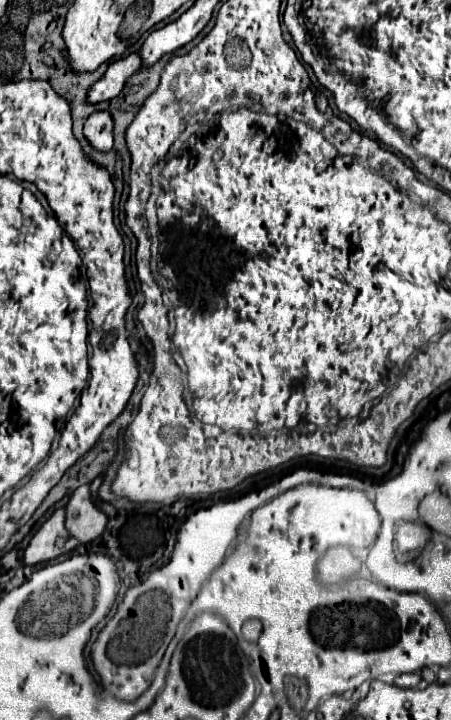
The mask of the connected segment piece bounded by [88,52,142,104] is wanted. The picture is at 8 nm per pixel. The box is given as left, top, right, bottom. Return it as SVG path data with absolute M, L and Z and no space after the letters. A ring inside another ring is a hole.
M134 52L126 58L118 58L114 62L110 62L106 74L90 88L88 92L88 100L92 104L96 102L102 102L102 100L112 100L114 96L118 96L124 86L126 86L126 80L130 76L134 76L136 72L142 70L142 58L140 58L140 52Z

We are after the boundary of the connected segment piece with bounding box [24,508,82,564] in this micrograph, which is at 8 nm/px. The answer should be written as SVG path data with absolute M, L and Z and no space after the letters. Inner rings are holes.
M58 508L30 540L30 546L24 552L24 562L26 564L48 562L52 558L72 552L78 546L82 546L82 542L72 538L70 532L66 530L66 510Z

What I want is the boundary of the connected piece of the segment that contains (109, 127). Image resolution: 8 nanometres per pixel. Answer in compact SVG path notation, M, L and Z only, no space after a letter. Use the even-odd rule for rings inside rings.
M96 110L84 124L84 134L98 150L110 150L114 144L114 120L110 110Z

